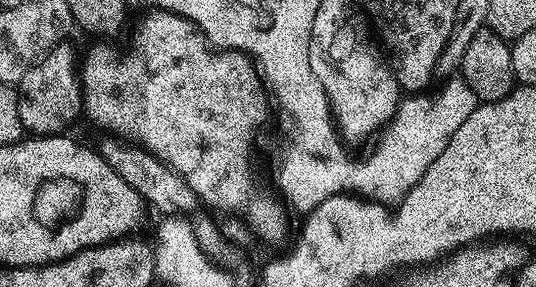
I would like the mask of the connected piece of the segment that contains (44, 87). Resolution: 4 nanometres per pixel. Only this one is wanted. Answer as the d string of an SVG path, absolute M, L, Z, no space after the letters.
M68 41L57 43L56 47L45 53L20 79L18 84L18 113L20 114L21 128L36 137L65 134L69 130L67 127L79 115L82 115L82 79L78 74L76 51L68 44Z

